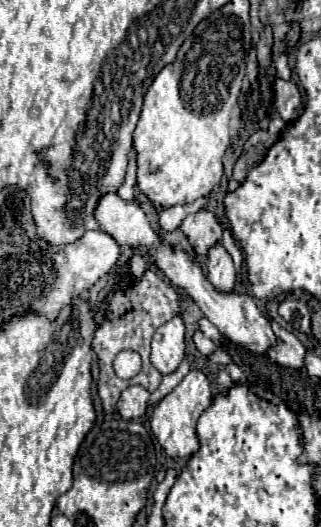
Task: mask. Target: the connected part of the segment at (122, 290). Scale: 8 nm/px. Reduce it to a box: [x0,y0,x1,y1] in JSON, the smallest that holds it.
[92,270,180,412]

